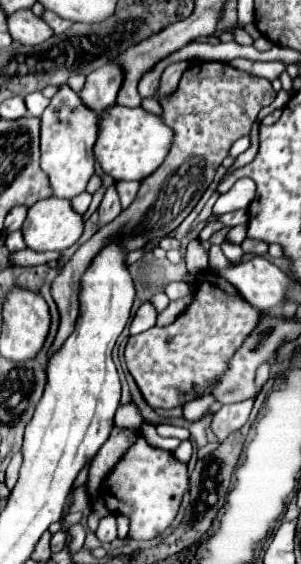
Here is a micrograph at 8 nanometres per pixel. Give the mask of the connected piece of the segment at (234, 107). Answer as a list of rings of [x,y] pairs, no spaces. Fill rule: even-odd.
[[[195,62],[183,72],[177,92],[161,102],[163,122],[173,130],[173,144],[167,158],[151,176],[141,182],[135,202],[127,210],[123,210],[111,224],[97,230],[95,236],[73,254],[71,262],[65,264],[61,276],[53,280],[51,294],[59,306],[61,326],[51,352],[55,352],[65,342],[75,326],[79,314],[79,280],[91,264],[93,256],[103,246],[103,240],[109,234],[123,230],[123,242],[127,250],[137,250],[147,242],[175,230],[199,202],[207,186],[213,182],[215,170],[219,168],[223,158],[229,156],[233,142],[251,132],[251,126],[257,120],[259,112],[273,100],[275,90],[271,88],[269,80],[245,74],[227,62]]]

